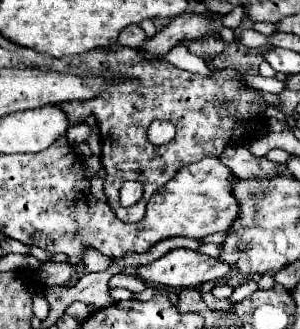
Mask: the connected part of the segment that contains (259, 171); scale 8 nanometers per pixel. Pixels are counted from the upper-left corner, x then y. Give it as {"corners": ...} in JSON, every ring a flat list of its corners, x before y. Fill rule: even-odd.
{"corners":[[225,147,223,153,219,155,221,163,227,165,231,169,233,175,237,177,243,177,243,179,249,179,249,177,261,177,261,179,267,179,271,175,277,175,277,163,271,163,267,161,265,157,257,159,253,157,247,147]]}

